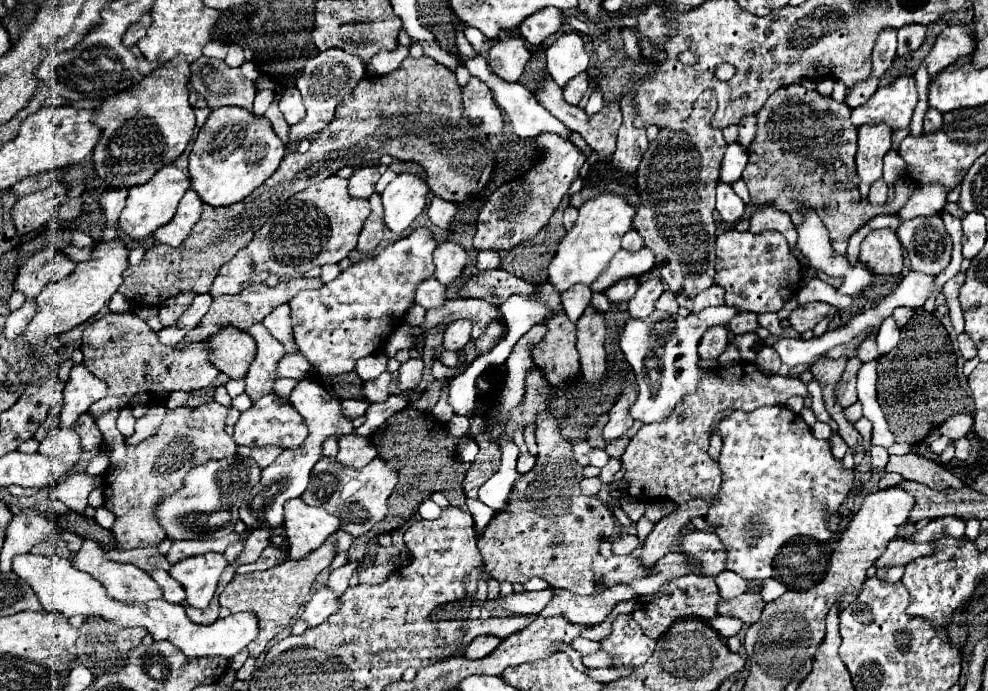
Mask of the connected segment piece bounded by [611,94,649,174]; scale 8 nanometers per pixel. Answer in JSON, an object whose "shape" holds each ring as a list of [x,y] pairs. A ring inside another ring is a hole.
{"shape":[[[625,96],[621,102],[623,124],[619,128],[617,150],[611,158],[611,166],[621,170],[623,174],[635,174],[641,162],[641,156],[649,148],[649,140],[643,128],[635,128],[633,124],[633,96]]]}

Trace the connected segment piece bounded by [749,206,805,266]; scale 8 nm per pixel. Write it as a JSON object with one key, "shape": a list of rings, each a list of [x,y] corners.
{"shape":[[[763,206],[763,208],[759,208],[759,210],[751,216],[751,228],[749,228],[749,230],[755,232],[755,234],[759,234],[759,232],[763,232],[763,230],[777,230],[777,232],[781,232],[781,234],[787,238],[787,242],[789,242],[789,246],[791,246],[791,252],[793,252],[793,254],[799,258],[799,262],[805,266],[803,256],[795,250],[797,232],[795,232],[795,226],[789,224],[789,214],[777,210],[775,206]]]}

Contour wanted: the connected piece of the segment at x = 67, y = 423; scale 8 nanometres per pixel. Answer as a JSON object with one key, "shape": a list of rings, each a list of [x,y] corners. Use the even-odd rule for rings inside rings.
{"shape":[[[83,364],[71,368],[69,382],[63,390],[63,412],[61,412],[61,426],[71,428],[77,418],[89,412],[89,406],[97,400],[107,396],[107,384],[93,376]]]}

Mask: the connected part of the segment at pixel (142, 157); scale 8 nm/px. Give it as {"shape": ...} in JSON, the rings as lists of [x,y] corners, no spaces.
{"shape":[[[177,56],[133,84],[133,88],[105,98],[105,102],[95,108],[93,122],[99,126],[101,136],[93,150],[93,164],[109,188],[139,186],[181,156],[195,128],[187,84],[189,62],[185,56]]]}

